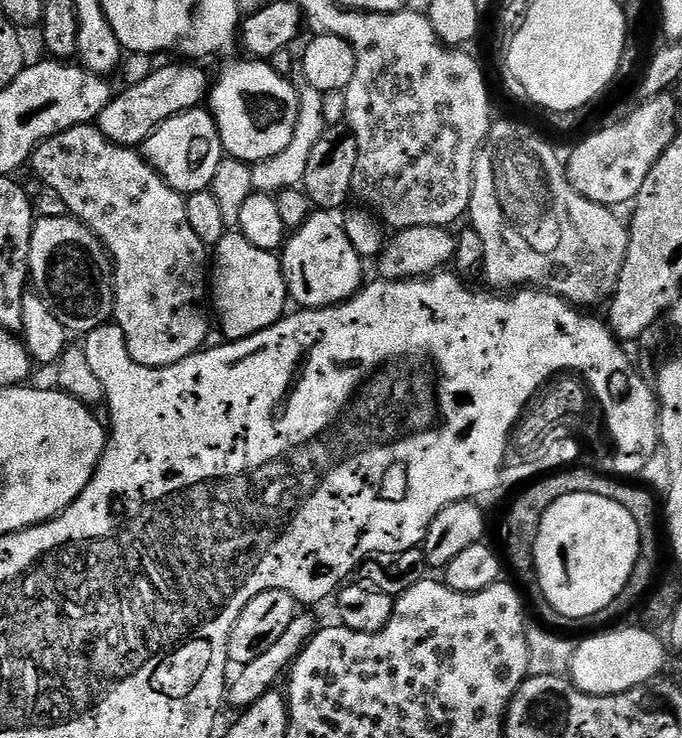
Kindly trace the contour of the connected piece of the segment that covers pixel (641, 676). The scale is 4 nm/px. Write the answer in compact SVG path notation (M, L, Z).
M643 627L600 630L575 645L570 679L578 690L591 696L616 696L659 677L664 668L664 644L657 633Z

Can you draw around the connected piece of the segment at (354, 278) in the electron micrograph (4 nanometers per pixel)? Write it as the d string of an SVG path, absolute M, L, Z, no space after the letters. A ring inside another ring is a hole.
M332 210L313 211L312 215L306 218L306 222L302 222L302 226L295 229L285 239L279 258L291 303L304 310L309 308L335 308L336 305L352 299L366 283L366 277L364 277L365 257L360 256L358 250L354 250L350 238L346 238L346 230L341 217Z

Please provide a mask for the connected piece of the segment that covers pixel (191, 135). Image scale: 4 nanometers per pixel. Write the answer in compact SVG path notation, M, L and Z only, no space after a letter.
M204 106L180 112L162 122L145 138L142 155L165 182L181 194L209 191L218 166L226 159L216 119Z

